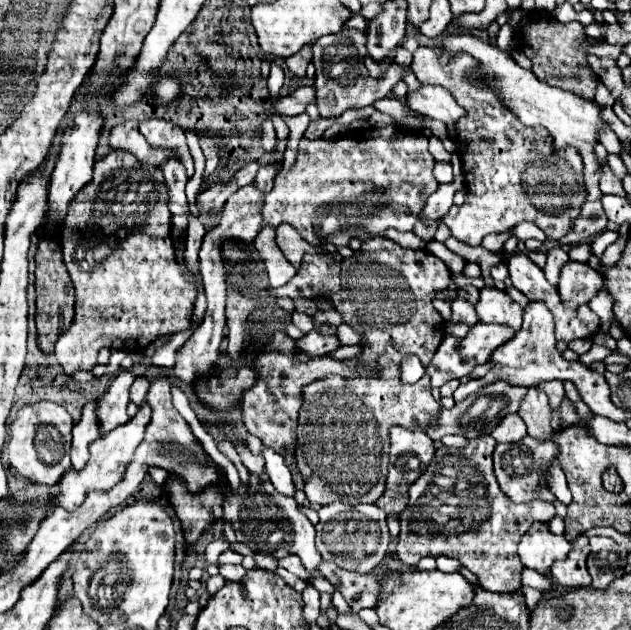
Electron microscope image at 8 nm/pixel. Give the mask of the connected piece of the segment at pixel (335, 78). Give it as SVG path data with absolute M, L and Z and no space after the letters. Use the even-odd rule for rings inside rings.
M344 26L338 34L322 36L316 42L312 42L312 64L316 66L314 88L318 94L318 110L324 118L338 118L348 108L368 106L384 98L407 70L393 61L383 74L382 80L372 80L364 66L364 54L366 54L366 32L358 28ZM324 40L330 40L330 44L326 44Z

